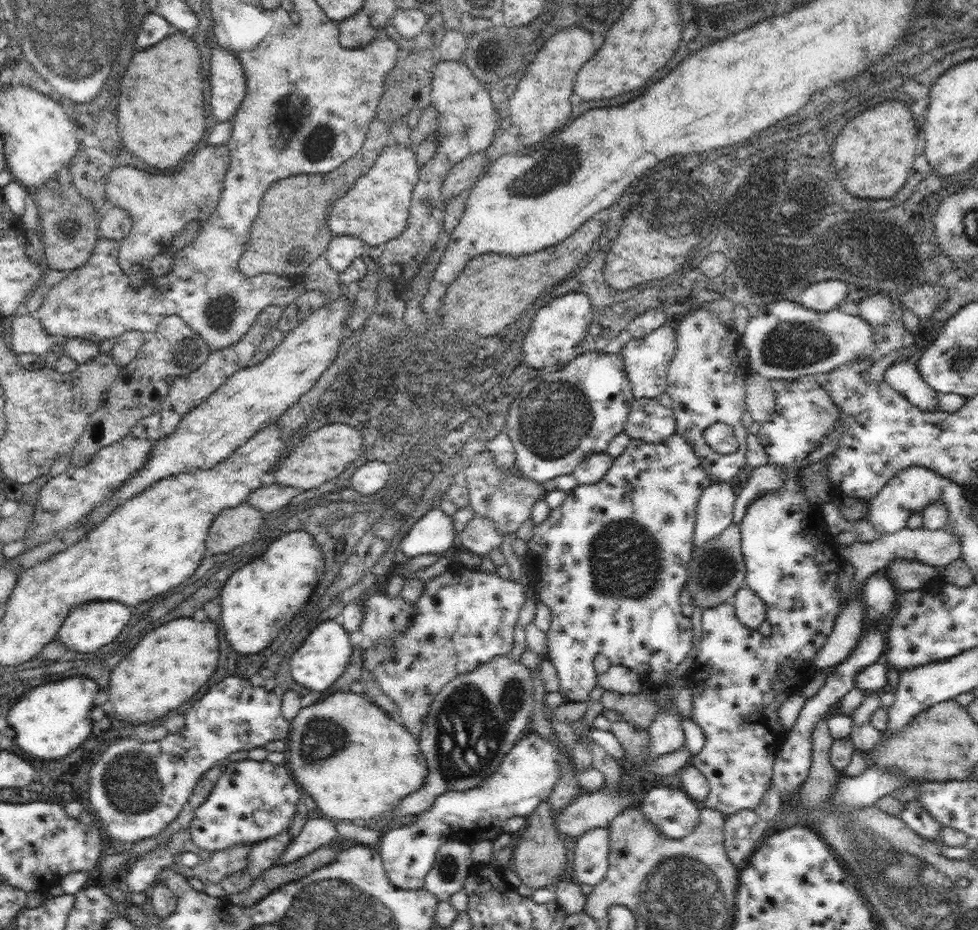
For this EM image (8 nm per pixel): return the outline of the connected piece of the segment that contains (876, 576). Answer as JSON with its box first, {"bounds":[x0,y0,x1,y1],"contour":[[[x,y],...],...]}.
{"bounds":[862,571,898,622],"contour":[[[876,571],[867,578],[862,593],[868,605],[867,617],[872,622],[891,616],[898,594],[894,591],[893,581],[890,582],[882,572]]]}

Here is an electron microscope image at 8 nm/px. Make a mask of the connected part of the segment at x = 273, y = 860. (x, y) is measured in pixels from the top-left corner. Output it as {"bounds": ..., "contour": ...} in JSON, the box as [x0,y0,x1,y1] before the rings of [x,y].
{"bounds":[248,830,291,872],"contour":[[[285,830],[281,834],[272,836],[272,839],[266,839],[253,845],[248,854],[249,866],[259,868],[262,872],[274,867],[291,842],[288,831]]]}

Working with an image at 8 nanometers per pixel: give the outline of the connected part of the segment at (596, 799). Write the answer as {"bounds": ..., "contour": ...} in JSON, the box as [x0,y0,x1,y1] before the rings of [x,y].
{"bounds":[556,790,632,837],"contour":[[[609,790],[583,792],[556,815],[556,828],[570,837],[580,837],[594,828],[604,828],[630,804],[632,792],[616,794]]]}

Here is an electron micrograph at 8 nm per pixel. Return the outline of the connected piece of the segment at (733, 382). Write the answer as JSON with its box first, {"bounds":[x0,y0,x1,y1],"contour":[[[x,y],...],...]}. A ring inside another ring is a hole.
{"bounds":[665,310,750,482],"contour":[[[698,310],[686,316],[677,327],[678,348],[666,371],[665,392],[672,399],[676,434],[683,436],[694,449],[699,463],[714,482],[731,482],[738,470],[747,464],[746,427],[740,417],[745,405],[745,380],[750,374],[750,358],[741,342],[741,334],[718,320],[716,313]],[[715,422],[729,424],[735,432],[739,447],[732,454],[719,454],[712,450],[704,438],[704,431]]]}

